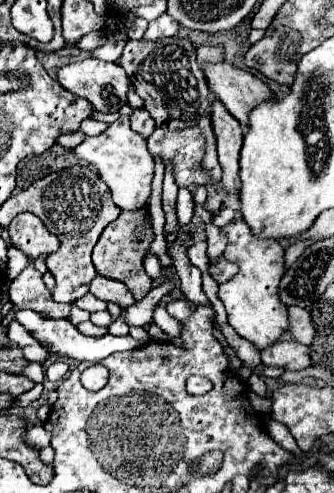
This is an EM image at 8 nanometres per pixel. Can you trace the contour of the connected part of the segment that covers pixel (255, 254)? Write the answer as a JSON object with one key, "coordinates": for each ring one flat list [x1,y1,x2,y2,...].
{"coordinates":[[235,218,227,226,221,228,221,232,227,238,225,258,233,264,237,264,239,272,229,280,219,284,219,298,225,304,225,310,229,314,229,324,235,328,235,332,253,342,259,350,271,346,277,342,277,338,287,330,287,310,285,304,279,302,277,286,279,280,285,274,283,266,283,248,273,238,259,238,251,232,251,228,245,224,245,220]]}

